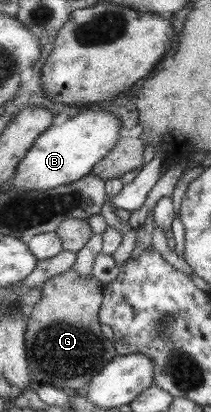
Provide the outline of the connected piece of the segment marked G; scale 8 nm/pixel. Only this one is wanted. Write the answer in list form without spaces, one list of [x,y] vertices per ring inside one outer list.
[[[73,269],[43,283],[40,301],[26,315],[27,331],[24,333],[29,377],[33,375],[38,386],[55,383],[51,387],[60,390],[85,387],[95,371],[100,371],[115,357],[113,343],[95,331],[95,315],[104,297],[101,285],[92,275],[87,280],[79,278]]]

